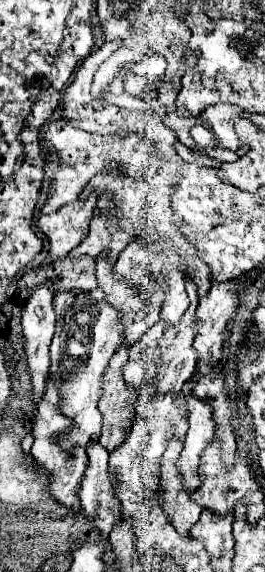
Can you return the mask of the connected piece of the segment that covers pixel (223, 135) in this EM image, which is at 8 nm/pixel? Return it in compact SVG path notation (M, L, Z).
M209 106L201 116L203 116L203 120L207 120L211 124L220 146L243 156L247 148L239 142L235 128L233 128L233 124L241 112L243 110L239 110L239 106Z

